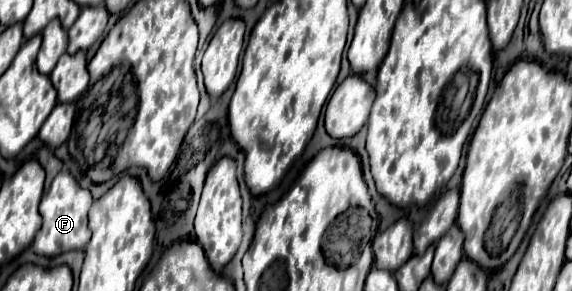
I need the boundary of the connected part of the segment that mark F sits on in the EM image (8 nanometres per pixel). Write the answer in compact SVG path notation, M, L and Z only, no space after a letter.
M61 171L53 183L51 183L51 189L43 195L41 199L41 205L39 205L39 213L43 217L43 227L41 231L37 233L31 249L37 253L37 255L43 255L43 257L53 257L53 255L61 255L61 253L67 253L67 251L77 251L77 249L85 249L89 239L91 239L91 231L87 227L87 213L89 213L89 207L93 203L93 197L87 189L79 187L77 179L71 177L69 171Z

